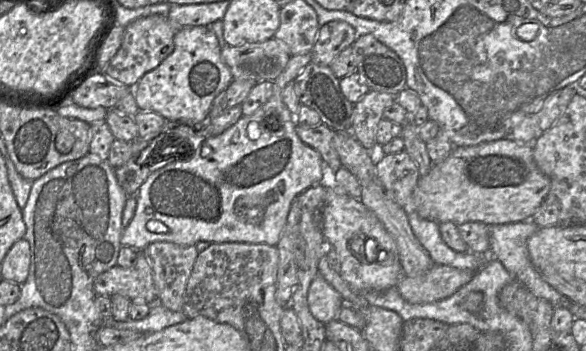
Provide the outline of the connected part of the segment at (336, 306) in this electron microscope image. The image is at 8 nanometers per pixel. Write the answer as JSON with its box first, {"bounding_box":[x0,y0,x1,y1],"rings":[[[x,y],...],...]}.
{"bounding_box":[307,274,346,324],"rings":[[[320,274],[312,281],[307,300],[312,315],[323,324],[336,320],[339,310],[346,305],[340,293]]]}

